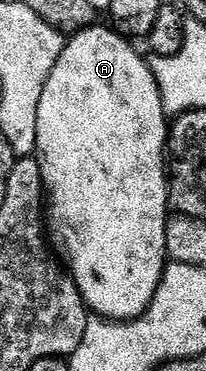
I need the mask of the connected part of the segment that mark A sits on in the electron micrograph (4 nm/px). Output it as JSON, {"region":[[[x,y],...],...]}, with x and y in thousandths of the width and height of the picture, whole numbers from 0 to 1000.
{"region":[[[456,65],[422,73],[417,81],[383,81],[369,92],[350,94],[320,111],[306,140],[286,151],[286,162],[267,173],[267,183],[248,194],[248,205],[228,216],[228,226],[209,237],[209,259],[189,270],[189,323],[180,326],[180,415],[199,439],[199,461],[209,464],[209,485],[218,488],[218,518],[228,526],[228,620],[248,633],[248,652],[262,666],[286,677],[296,671],[291,693],[325,709],[330,725],[345,730],[364,765],[383,776],[383,787],[403,798],[413,822],[432,827],[456,849],[485,852],[515,863],[553,868],[617,868],[631,857],[665,857],[689,846],[714,827],[733,819],[733,809],[762,801],[762,771],[782,760],[782,741],[801,736],[811,714],[811,687],[801,682],[801,604],[830,585],[830,558],[820,550],[820,477],[811,466],[811,396],[820,388],[820,342],[830,337],[825,321],[801,305],[791,291],[791,270],[772,248],[772,226],[743,202],[738,175],[718,164],[699,167],[684,159],[684,146],[660,135],[650,116],[607,94],[568,89],[563,81],[534,75],[524,67],[490,70],[495,65]]]}

